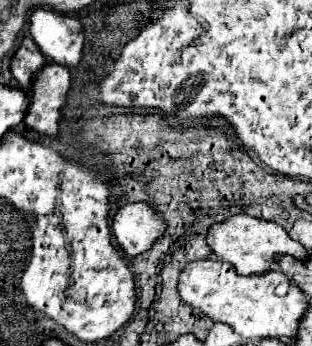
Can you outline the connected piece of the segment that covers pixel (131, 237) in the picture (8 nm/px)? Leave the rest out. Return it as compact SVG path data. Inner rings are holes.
M145 202L123 204L117 210L113 232L125 254L135 258L141 252L147 252L147 248L153 248L155 240L165 234L165 220L153 206Z

